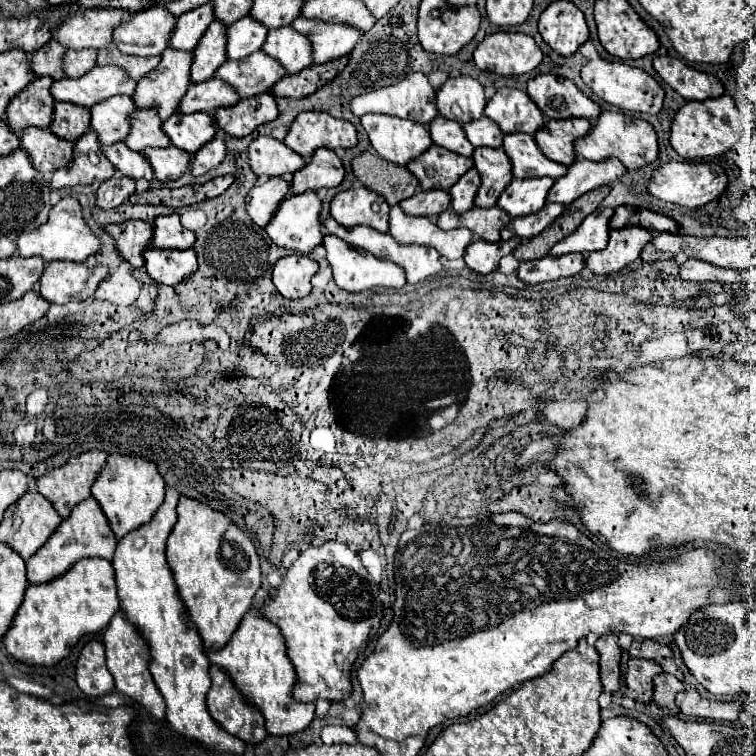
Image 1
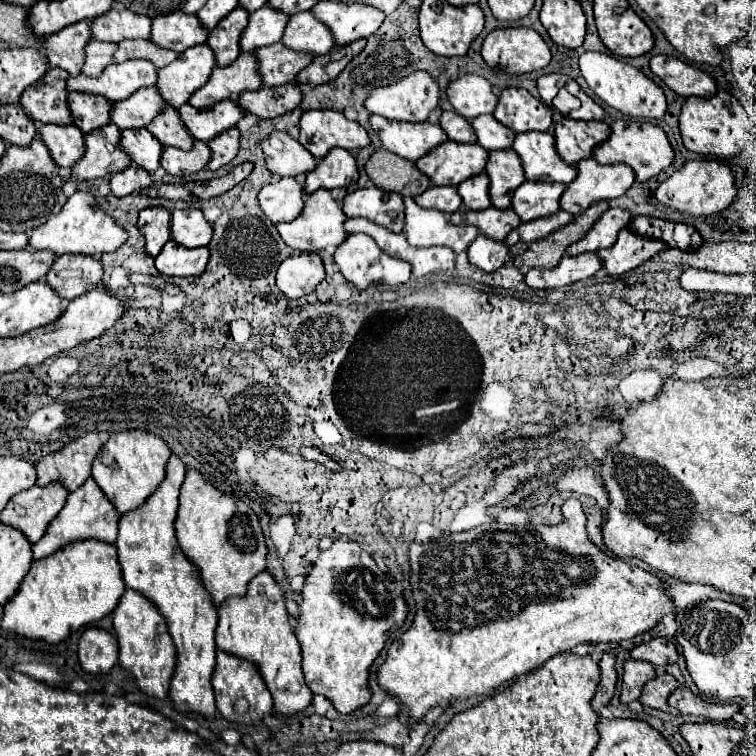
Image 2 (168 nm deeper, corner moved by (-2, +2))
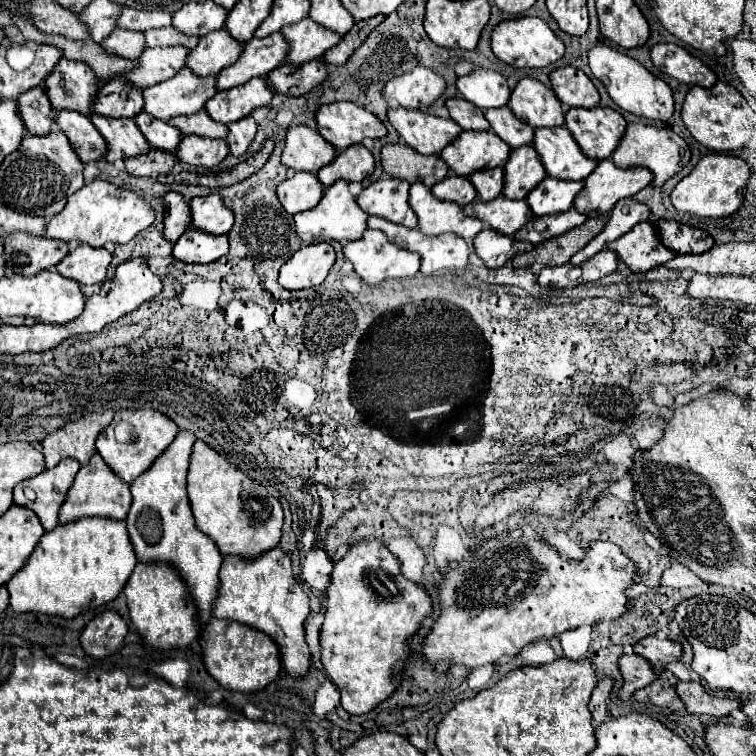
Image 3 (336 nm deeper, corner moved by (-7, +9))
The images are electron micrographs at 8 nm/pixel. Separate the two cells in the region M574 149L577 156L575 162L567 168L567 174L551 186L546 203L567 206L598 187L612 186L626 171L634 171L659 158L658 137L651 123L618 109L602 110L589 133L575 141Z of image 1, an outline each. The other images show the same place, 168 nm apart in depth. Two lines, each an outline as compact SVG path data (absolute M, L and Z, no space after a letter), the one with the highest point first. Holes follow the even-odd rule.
M618 109L602 110L601 116L592 124L589 133L575 141L574 149L577 157L584 157L589 161L617 159L628 171L639 169L659 158L658 137L651 123L633 116L633 113L622 112Z
M578 156L568 168L567 174L557 179L547 194L546 203L559 203L567 206L585 193L603 185L610 185L625 175L623 163L614 158L603 161L589 161Z

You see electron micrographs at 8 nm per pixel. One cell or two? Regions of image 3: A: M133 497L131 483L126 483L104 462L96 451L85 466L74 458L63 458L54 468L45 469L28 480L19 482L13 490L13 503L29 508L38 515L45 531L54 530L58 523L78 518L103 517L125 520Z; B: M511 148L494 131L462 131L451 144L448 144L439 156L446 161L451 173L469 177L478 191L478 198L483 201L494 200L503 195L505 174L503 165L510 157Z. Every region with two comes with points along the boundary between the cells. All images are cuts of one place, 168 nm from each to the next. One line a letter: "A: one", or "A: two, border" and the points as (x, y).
A: two, border (81, 466), (77, 470), (64, 501), (58, 510), (59, 522)
B: two, border (502, 166), (497, 165), (495, 167), (479, 169), (469, 177)

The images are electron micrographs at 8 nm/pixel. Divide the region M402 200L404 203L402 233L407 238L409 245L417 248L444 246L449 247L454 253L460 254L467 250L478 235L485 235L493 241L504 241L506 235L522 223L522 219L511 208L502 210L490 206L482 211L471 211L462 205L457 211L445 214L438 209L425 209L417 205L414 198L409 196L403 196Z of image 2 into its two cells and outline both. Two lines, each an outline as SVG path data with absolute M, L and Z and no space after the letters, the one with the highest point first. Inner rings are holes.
M409 196L402 197L404 203L403 235L409 245L417 248L432 246L449 247L454 253L466 251L480 235L474 225L453 225L448 214L438 209L425 209Z
M462 205L457 211L448 214L448 219L453 225L474 225L480 234L493 241L504 241L506 235L522 223L513 209L502 210L492 206L482 211L471 211Z

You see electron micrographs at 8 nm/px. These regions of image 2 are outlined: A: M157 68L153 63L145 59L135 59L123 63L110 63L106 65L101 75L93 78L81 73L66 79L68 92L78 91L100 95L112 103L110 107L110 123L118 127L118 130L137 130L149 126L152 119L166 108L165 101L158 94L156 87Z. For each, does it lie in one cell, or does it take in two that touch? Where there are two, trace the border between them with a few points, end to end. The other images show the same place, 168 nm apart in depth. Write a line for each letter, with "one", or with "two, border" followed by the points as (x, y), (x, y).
A: two, border (155, 85), (141, 87), (112, 104)

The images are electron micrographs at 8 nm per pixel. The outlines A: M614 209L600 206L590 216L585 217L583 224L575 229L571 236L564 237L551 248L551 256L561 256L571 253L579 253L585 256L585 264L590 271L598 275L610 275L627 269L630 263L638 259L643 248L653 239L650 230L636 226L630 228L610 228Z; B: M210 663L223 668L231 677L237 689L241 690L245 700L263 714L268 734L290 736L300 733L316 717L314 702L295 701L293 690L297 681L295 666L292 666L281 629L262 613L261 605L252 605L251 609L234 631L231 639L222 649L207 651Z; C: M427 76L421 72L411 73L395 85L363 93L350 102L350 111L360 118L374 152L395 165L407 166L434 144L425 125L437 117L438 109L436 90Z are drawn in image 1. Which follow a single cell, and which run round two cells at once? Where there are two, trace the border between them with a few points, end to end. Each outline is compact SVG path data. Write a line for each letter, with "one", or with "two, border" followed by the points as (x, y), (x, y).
A: two, border (610, 228), (607, 244), (585, 257)
B: one
C: two, border (360, 118), (363, 114), (381, 113), (400, 118), (409, 118), (424, 125)

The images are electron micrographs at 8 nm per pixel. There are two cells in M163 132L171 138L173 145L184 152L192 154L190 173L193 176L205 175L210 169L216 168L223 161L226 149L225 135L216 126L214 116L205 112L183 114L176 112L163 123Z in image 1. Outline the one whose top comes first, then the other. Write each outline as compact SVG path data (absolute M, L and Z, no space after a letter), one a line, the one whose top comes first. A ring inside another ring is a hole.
M176 112L163 123L163 132L173 145L184 152L195 154L203 145L221 133L214 116L205 112L183 114Z
M219 134L192 154L190 173L193 176L205 175L210 169L216 168L223 161L226 149L225 135Z

